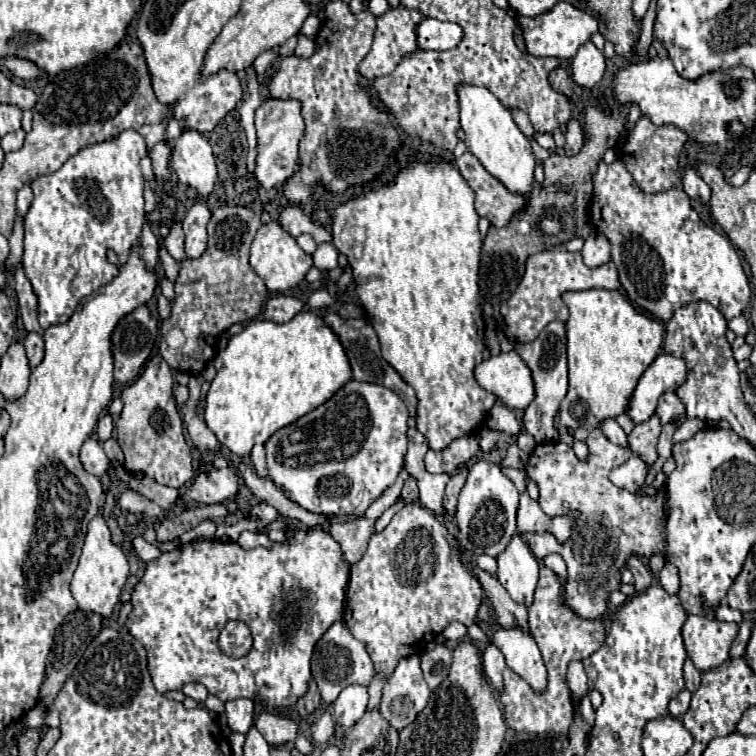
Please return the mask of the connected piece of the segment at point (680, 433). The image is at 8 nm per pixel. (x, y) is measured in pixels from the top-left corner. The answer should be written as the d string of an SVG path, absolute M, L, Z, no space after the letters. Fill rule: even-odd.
M685 418L685 422L677 428L675 436L673 436L673 442L685 442L689 440L693 434L697 434L701 428L705 428L705 422L701 422L699 418Z

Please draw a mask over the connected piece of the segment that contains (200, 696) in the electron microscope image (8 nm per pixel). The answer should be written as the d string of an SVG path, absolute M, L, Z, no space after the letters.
M193 682L193 684L185 684L185 686L181 688L181 692L183 692L185 696L197 700L197 702L203 702L203 700L207 698L207 688L205 688L203 684L197 684L197 682Z

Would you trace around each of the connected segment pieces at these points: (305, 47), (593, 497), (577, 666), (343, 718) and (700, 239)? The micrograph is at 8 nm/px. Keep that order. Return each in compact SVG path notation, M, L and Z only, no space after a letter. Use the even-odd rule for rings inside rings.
M299 36L299 44L295 48L295 56L309 58L309 56L313 56L313 52L315 52L315 42L309 40L307 36Z
M599 428L587 436L589 458L581 462L573 448L565 442L537 444L529 456L527 476L539 484L539 506L549 516L565 516L579 512L571 522L571 536L559 542L553 534L527 532L523 540L529 544L537 560L549 554L559 554L567 564L567 582L563 588L565 604L585 620L607 620L609 616L609 594L619 590L621 572L627 568L629 556L651 558L653 554L665 552L665 524L667 524L667 500L665 496L637 496L623 488L617 488L609 480L609 472L615 466L625 464L633 452L611 444Z
M581 661L571 662L571 667L567 669L566 683L571 696L575 700L581 700L583 694L589 692L589 688L587 688L587 676L585 676L585 670L583 670Z
M351 684L341 690L337 700L333 702L335 720L343 728L351 728L363 714L367 706L367 688Z
M619 160L609 166L605 162L599 162L593 184L595 188L591 200L591 218L593 224L611 242L611 260L619 270L621 286L631 302L661 320L671 318L671 314L679 306L695 300L707 300L717 310L721 310L727 320L739 316L745 310L751 300L751 288L735 246L729 242L729 238L701 222L699 214L691 208L691 200L681 186L675 186L675 190L667 190L663 194L643 194Z

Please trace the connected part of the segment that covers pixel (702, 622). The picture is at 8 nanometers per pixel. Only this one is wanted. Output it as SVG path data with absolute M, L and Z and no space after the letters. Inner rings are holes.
M689 614L687 622L683 624L683 640L687 656L693 660L695 668L707 672L727 662L737 630L739 624L735 622L719 622L715 618Z

